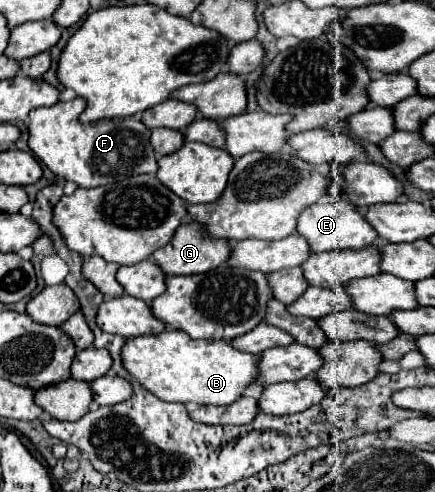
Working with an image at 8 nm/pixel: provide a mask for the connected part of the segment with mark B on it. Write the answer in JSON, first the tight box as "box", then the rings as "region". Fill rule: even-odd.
{"box":[123,330,259,406],"region":[[[181,330],[137,336],[123,348],[123,366],[155,396],[167,402],[195,402],[225,406],[243,396],[243,390],[255,384],[259,376],[259,356],[235,350],[227,340],[203,342],[187,338]]]}

